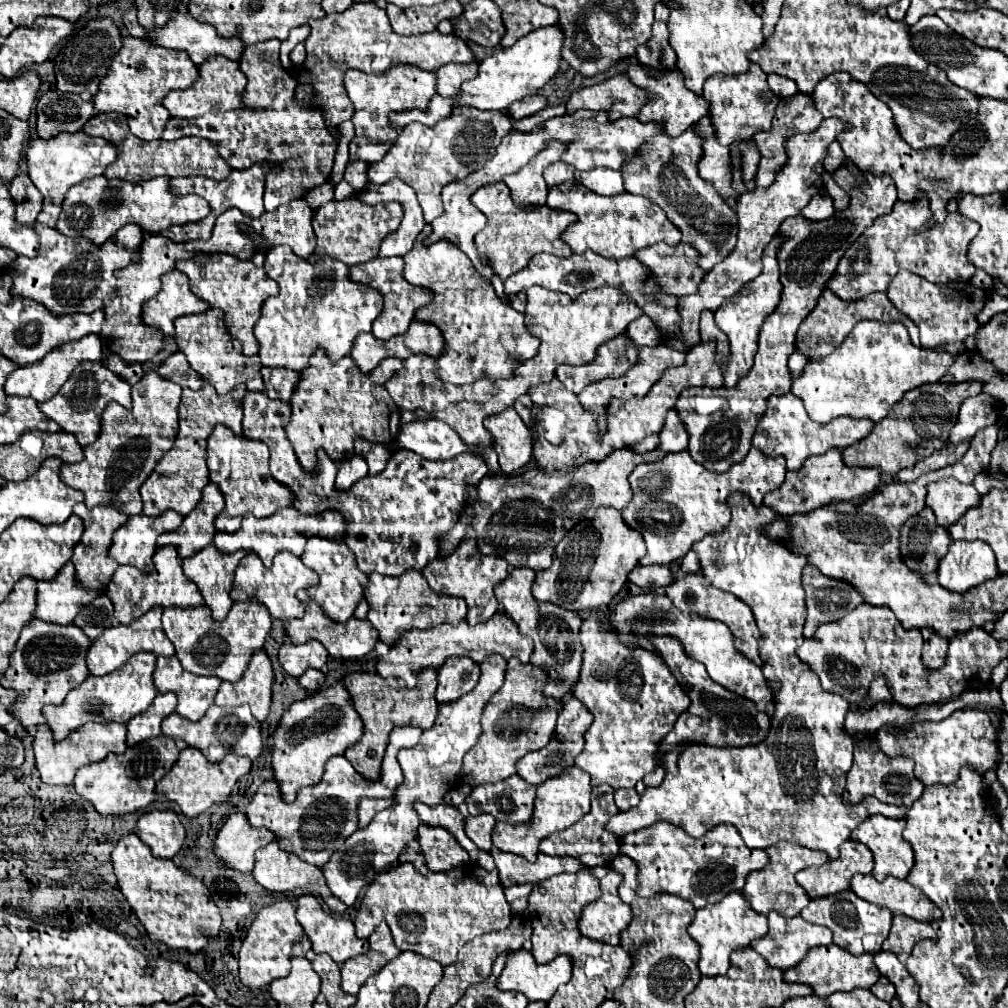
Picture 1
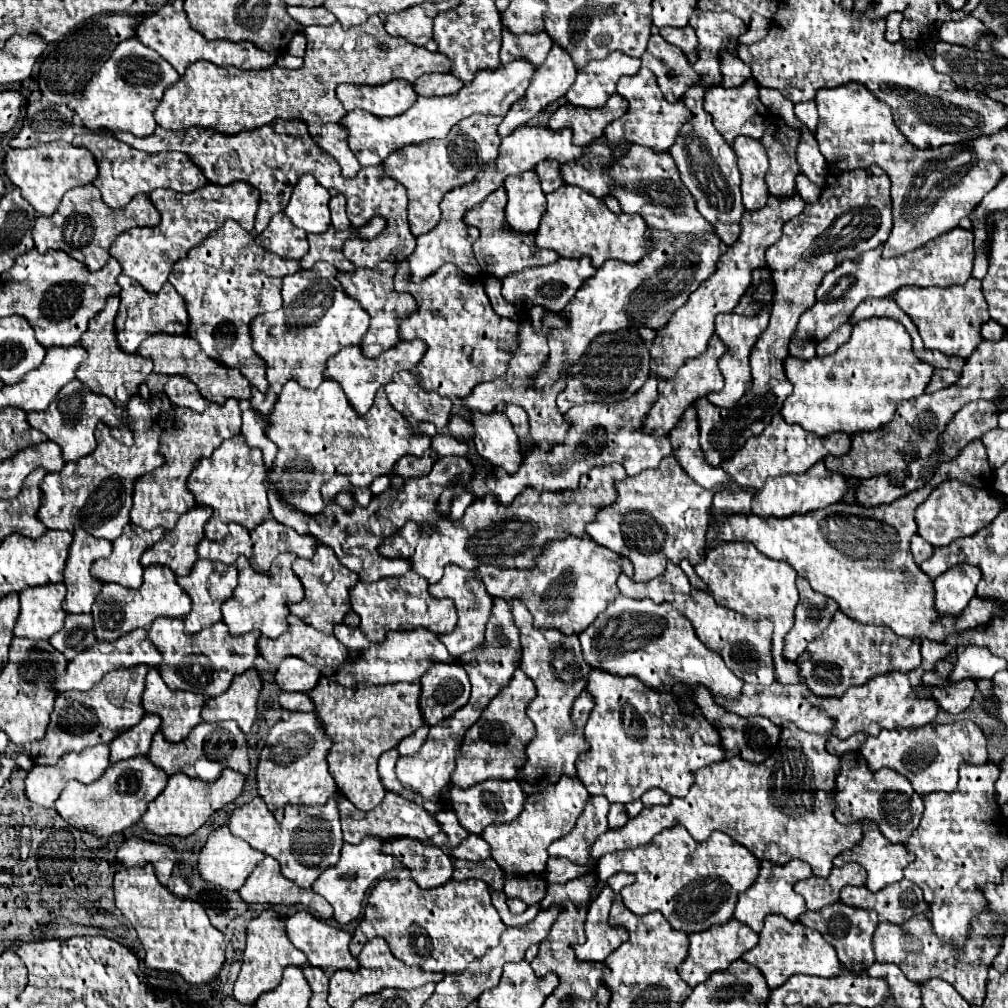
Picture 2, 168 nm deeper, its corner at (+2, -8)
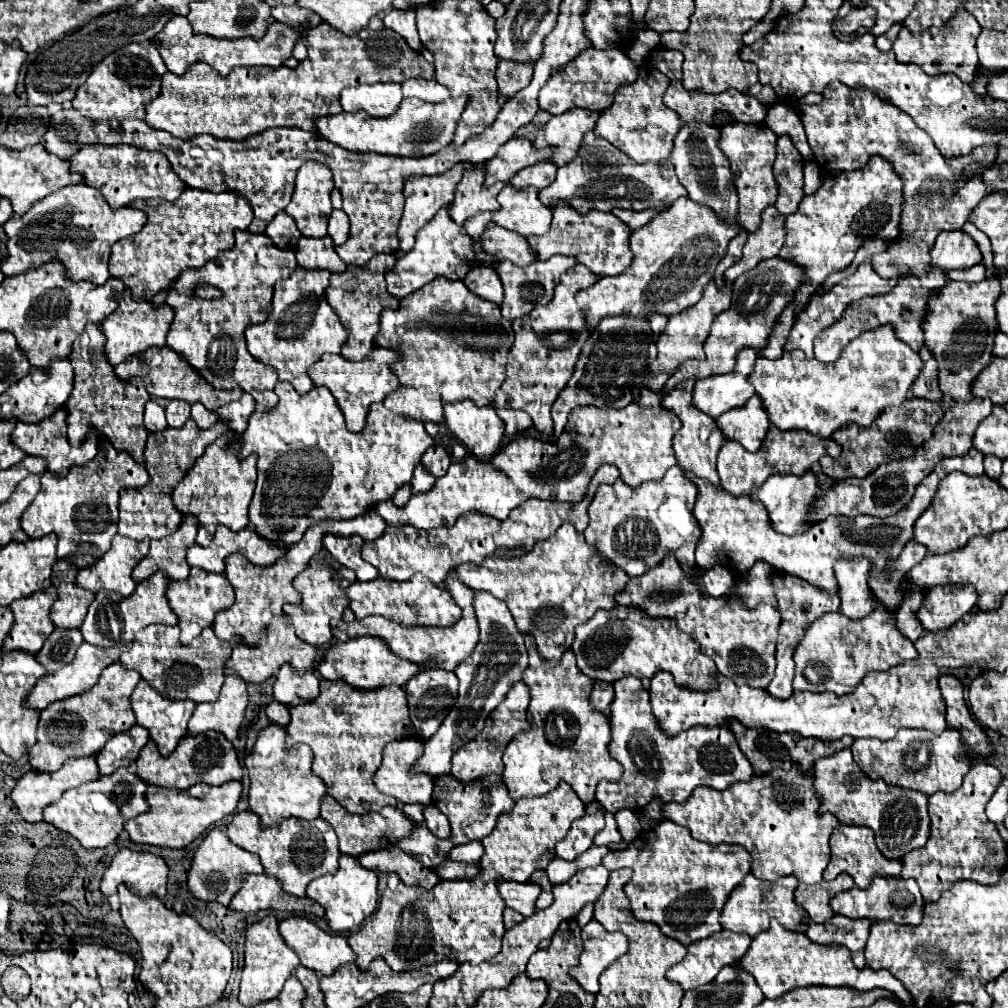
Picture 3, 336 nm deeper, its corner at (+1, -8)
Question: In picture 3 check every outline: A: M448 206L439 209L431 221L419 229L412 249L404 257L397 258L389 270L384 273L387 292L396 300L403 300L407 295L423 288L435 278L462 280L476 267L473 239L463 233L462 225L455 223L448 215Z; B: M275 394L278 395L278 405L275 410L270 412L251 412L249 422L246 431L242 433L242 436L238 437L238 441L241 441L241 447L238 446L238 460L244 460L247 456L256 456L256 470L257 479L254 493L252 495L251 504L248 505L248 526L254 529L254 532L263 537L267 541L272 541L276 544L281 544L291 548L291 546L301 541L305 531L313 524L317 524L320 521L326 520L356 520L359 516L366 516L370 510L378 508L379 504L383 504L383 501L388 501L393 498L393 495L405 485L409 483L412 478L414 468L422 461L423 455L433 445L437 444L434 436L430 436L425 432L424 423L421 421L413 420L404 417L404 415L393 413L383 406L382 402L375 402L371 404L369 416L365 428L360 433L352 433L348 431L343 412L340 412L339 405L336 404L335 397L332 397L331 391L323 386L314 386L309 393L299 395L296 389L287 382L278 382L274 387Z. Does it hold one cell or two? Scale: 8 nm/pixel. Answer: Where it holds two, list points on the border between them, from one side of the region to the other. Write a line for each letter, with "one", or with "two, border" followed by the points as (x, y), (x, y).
A: one
B: one

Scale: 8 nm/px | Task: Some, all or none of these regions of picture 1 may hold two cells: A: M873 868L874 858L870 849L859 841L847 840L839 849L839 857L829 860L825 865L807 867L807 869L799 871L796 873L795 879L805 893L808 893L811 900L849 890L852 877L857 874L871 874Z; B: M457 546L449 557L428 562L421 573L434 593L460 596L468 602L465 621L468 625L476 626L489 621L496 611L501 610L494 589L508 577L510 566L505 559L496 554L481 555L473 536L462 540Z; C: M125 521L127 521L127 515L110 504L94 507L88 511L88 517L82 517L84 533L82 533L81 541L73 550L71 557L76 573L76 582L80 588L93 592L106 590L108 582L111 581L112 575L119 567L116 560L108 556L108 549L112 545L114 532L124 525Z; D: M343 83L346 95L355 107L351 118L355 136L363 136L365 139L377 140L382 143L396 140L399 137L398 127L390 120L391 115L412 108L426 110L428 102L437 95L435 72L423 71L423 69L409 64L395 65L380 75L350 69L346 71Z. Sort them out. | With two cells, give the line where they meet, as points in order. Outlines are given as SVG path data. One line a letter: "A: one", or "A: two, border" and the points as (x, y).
A: one
B: one
C: one
D: one

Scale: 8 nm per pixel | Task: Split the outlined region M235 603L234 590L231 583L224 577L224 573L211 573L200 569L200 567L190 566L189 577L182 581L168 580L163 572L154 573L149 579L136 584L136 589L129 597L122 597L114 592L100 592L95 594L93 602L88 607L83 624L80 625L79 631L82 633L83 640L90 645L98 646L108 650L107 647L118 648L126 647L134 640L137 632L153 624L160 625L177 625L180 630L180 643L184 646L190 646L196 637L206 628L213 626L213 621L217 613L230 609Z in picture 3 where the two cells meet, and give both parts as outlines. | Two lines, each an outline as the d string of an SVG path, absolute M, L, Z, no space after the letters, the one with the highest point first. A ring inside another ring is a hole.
M190 566L187 579L182 581L170 580L165 594L169 607L177 617L180 643L184 646L190 646L200 633L206 628L212 627L217 613L230 609L235 603L234 590L231 583L227 581L227 577L224 577L224 573L211 573L200 569L200 567Z
M163 572L154 573L149 579L136 584L136 589L129 597L122 597L114 592L100 592L95 594L93 602L88 607L83 624L79 631L83 640L90 645L108 650L107 647L126 647L134 640L137 632L153 624L177 625L177 617L169 607L165 590L170 580Z

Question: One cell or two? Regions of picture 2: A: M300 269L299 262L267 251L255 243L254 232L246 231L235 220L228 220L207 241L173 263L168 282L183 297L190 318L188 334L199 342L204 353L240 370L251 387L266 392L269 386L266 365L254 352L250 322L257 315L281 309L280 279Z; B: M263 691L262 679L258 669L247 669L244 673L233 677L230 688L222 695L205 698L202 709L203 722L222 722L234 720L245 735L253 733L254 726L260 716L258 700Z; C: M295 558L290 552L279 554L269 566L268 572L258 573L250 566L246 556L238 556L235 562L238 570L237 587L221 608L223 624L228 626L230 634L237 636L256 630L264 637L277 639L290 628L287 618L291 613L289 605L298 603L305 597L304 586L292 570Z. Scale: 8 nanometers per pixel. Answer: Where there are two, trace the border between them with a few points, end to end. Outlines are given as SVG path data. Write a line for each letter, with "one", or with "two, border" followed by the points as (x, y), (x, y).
A: one
B: one
C: one

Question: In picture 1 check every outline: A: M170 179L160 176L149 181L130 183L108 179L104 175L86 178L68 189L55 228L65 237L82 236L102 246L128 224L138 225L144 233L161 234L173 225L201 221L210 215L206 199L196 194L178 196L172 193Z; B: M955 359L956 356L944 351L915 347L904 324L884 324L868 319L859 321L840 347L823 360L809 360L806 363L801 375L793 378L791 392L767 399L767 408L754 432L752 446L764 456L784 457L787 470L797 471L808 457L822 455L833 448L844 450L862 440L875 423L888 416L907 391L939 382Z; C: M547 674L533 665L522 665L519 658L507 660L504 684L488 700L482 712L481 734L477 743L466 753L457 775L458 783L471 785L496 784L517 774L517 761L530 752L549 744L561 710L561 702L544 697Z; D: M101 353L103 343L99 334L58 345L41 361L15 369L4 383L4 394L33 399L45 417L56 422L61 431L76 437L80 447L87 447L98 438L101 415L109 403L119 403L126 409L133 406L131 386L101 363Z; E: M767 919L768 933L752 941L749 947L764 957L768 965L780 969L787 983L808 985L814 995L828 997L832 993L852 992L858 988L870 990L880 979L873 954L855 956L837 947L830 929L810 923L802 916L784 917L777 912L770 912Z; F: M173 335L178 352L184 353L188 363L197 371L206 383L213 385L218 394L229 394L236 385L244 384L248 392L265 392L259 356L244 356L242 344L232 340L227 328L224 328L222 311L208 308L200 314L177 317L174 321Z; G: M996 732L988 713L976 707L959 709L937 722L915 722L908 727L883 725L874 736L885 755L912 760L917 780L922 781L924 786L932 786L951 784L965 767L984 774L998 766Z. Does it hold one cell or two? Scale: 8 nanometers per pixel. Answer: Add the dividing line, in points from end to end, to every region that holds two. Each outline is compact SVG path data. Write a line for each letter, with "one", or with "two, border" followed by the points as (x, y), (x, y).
A: one
B: two, border (790, 392), (802, 402), (807, 414), (816, 422), (851, 416), (869, 418), (874, 423)
C: one
D: two, border (100, 362), (82, 362), (50, 398), (37, 402)
E: two, border (832, 942), (819, 947), (812, 947), (797, 964), (783, 972)
F: one
G: one

